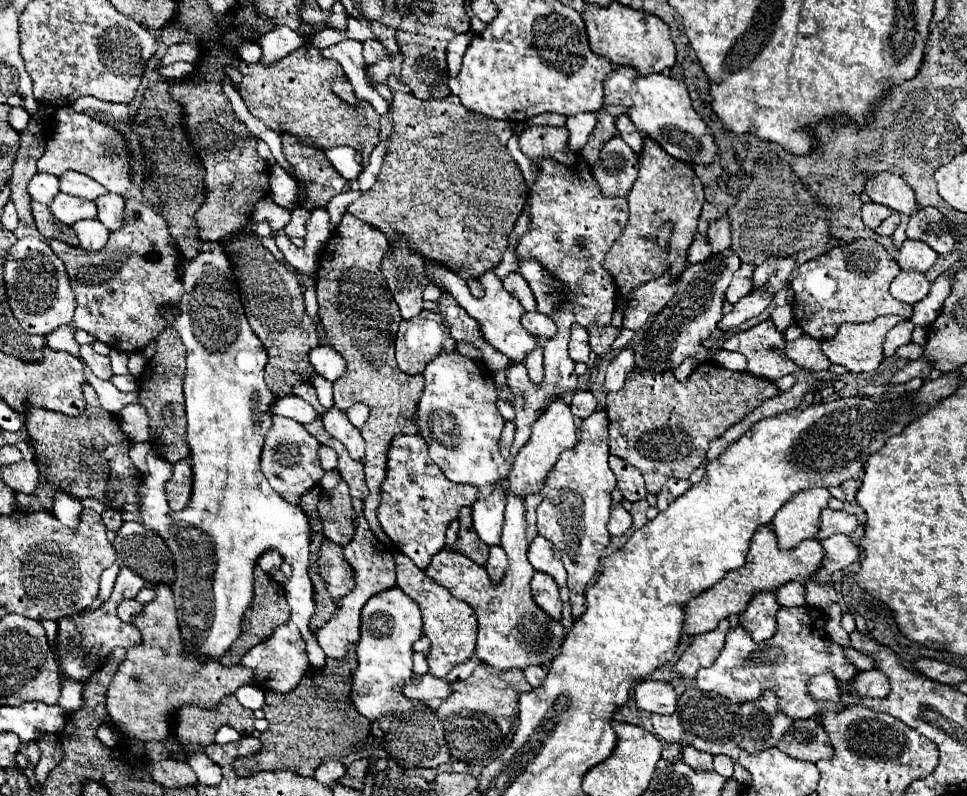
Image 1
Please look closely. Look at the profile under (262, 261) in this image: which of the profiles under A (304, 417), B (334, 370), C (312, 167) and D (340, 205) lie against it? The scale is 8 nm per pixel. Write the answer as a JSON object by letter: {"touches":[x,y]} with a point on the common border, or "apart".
{"A":{"touches":[284,395]},"B":{"touches":[309,359]},"C":"apart","D":"apart"}

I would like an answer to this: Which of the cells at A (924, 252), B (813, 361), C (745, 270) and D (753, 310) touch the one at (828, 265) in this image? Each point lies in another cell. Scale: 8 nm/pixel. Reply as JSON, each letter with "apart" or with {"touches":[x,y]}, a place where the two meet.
{"A":{"touches":[897,263]},"B":{"touches":[811,336]},"C":"apart","D":"apart"}

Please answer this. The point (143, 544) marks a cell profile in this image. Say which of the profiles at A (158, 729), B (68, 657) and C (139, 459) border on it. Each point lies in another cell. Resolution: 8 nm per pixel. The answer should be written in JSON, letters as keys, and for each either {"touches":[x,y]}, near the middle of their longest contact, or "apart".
{"A":{"touches":[161,583]},"B":{"touches":[136,574]},"C":"apart"}

